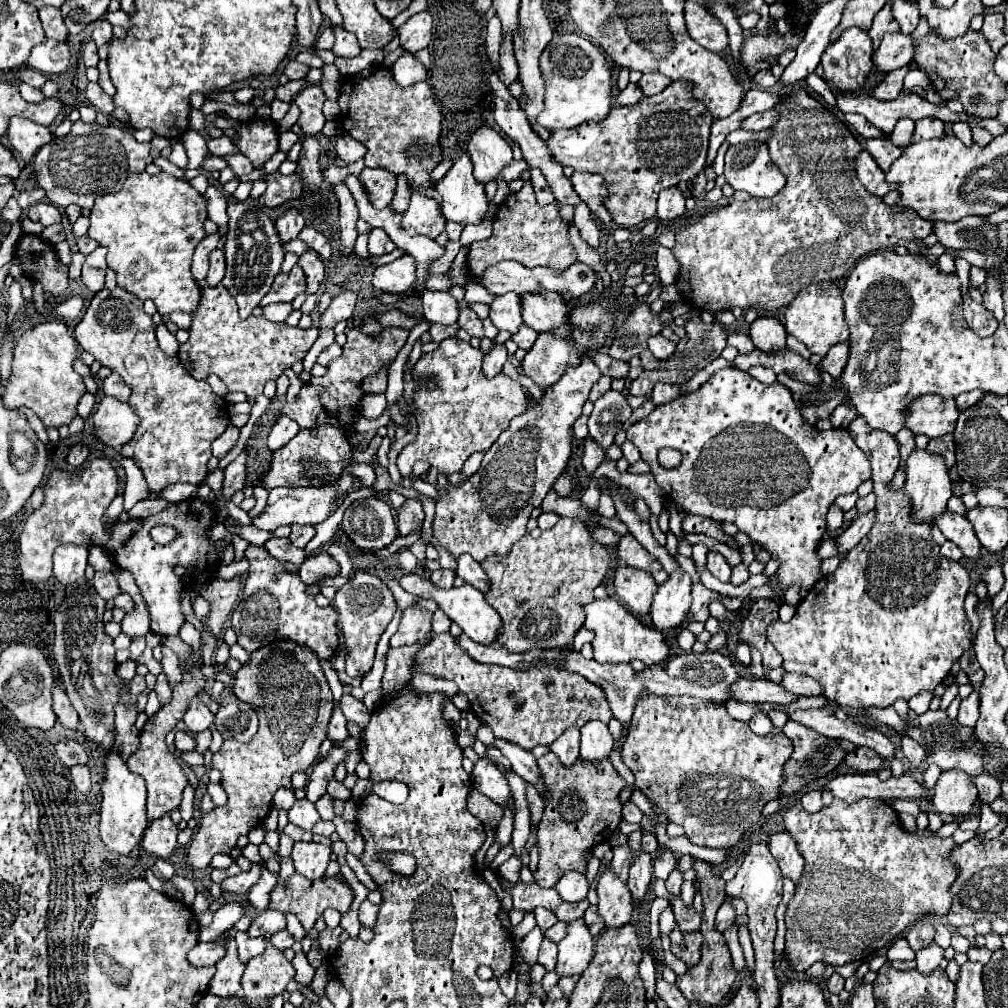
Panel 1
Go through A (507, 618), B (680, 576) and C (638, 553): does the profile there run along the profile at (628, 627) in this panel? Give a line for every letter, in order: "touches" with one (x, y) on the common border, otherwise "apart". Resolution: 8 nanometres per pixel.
A: touches (584, 611)
B: touches (656, 629)
C: apart

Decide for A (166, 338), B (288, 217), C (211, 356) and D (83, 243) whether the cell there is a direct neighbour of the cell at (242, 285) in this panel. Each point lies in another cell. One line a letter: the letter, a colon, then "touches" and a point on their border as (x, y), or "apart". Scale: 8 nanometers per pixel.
A: apart
B: touches (277, 232)
C: touches (235, 302)
D: apart

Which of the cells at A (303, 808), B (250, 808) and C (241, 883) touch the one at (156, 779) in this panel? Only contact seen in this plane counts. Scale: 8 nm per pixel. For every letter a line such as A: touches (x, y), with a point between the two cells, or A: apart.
A: apart
B: apart
C: apart

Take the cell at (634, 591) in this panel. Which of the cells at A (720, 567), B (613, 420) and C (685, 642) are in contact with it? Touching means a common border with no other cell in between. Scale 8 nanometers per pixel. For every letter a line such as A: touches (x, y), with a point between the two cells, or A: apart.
A: apart
B: apart
C: apart

